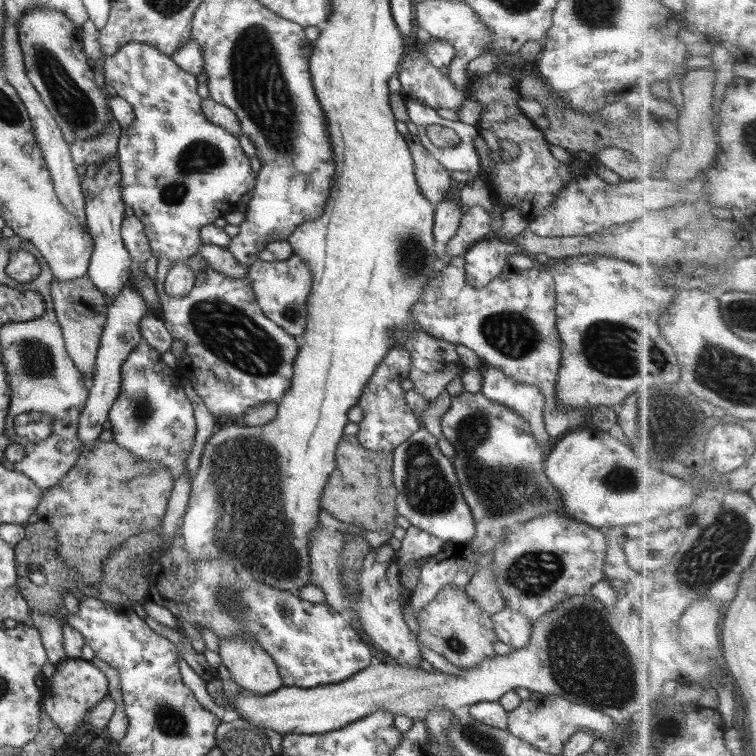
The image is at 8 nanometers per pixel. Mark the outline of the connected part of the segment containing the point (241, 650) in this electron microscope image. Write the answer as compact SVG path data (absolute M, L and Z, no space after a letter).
M232 638L219 640L218 650L231 679L247 694L272 694L283 686L277 663L260 644Z

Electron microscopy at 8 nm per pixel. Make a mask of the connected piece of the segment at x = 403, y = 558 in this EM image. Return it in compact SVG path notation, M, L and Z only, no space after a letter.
M410 526L406 532L406 535L401 541L400 549L395 552L397 562L423 561L427 557L432 557L434 554L448 549L443 540L420 530L416 526Z

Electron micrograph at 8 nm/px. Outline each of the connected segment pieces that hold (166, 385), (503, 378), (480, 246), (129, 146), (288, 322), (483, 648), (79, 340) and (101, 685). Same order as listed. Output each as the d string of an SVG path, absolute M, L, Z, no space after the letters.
M144 340L132 349L121 366L121 373L121 391L108 412L108 420L112 425L111 431L114 433L113 440L134 454L137 460L145 462L158 460L167 470L170 470L173 480L177 480L186 470L184 459L191 454L196 437L194 409L182 389L183 378L175 374L174 369L162 360L161 354Z
M481 365L478 369L482 371L482 388L480 392L486 396L488 400L508 406L508 408L511 408L516 412L516 414L520 414L526 422L529 422L532 428L532 434L534 434L534 436L536 436L536 440L540 442L543 454L548 456L550 451L553 450L553 442L555 440L546 432L545 429L542 412L544 412L544 402L546 401L546 397L544 397L544 393L540 391L540 387L538 387L538 385L512 382L512 379L508 378L502 370L492 368L492 366Z
M499 237L477 241L463 255L466 281L474 287L488 285L492 279L504 272L504 268L508 268L508 256L520 252L521 249L512 240Z
M128 42L112 56L105 56L103 66L105 82L114 88L117 96L124 98L124 100L132 106L135 115L134 122L122 130L123 137L119 139L117 146L120 173L122 173L122 188L124 188L122 190L122 201L126 203L126 207L133 208L134 215L144 223L144 230L153 255L158 259L170 259L170 261L174 263L174 266L169 267L168 274L164 280L164 290L172 297L182 298L188 295L194 286L194 281L196 281L196 274L194 274L194 270L190 267L189 260L192 255L198 254L203 244L200 238L200 229L203 226L208 226L210 224L214 225L214 221L222 217L223 213L234 212L238 209L240 198L249 190L254 189L256 177L250 165L251 158L244 153L244 149L240 146L238 137L234 137L232 133L228 132L228 129L216 125L216 123L212 123L212 121L208 121L208 117L201 111L202 98L200 98L196 92L196 88L198 88L199 84L198 79L196 79L197 75L182 70L182 68L172 60L171 56L162 54L159 50L154 49L153 46L144 45L140 42Z
M298 254L279 261L258 259L248 267L247 280L252 285L256 302L260 305L262 312L288 334L299 339L306 329L306 315L308 315L306 301L312 288L312 274L306 262Z
M444 586L432 599L416 614L419 624L417 640L419 644L428 646L460 668L476 668L482 660L494 658L494 642L498 635L494 631L494 621L491 614L480 608L468 597L468 593L462 587Z
M86 275L76 278L76 280L66 280L66 282L60 282L58 278L54 278L50 284L50 295L52 295L54 310L62 330L68 356L80 370L83 378L89 381L96 368L95 362L100 346L100 337L102 329L106 325L107 298Z
M68 658L62 664L56 665L56 670L51 678L43 679L42 707L54 723L61 729L66 738L76 733L76 729L85 722L90 708L96 703L105 701L109 695L106 675L90 661Z

